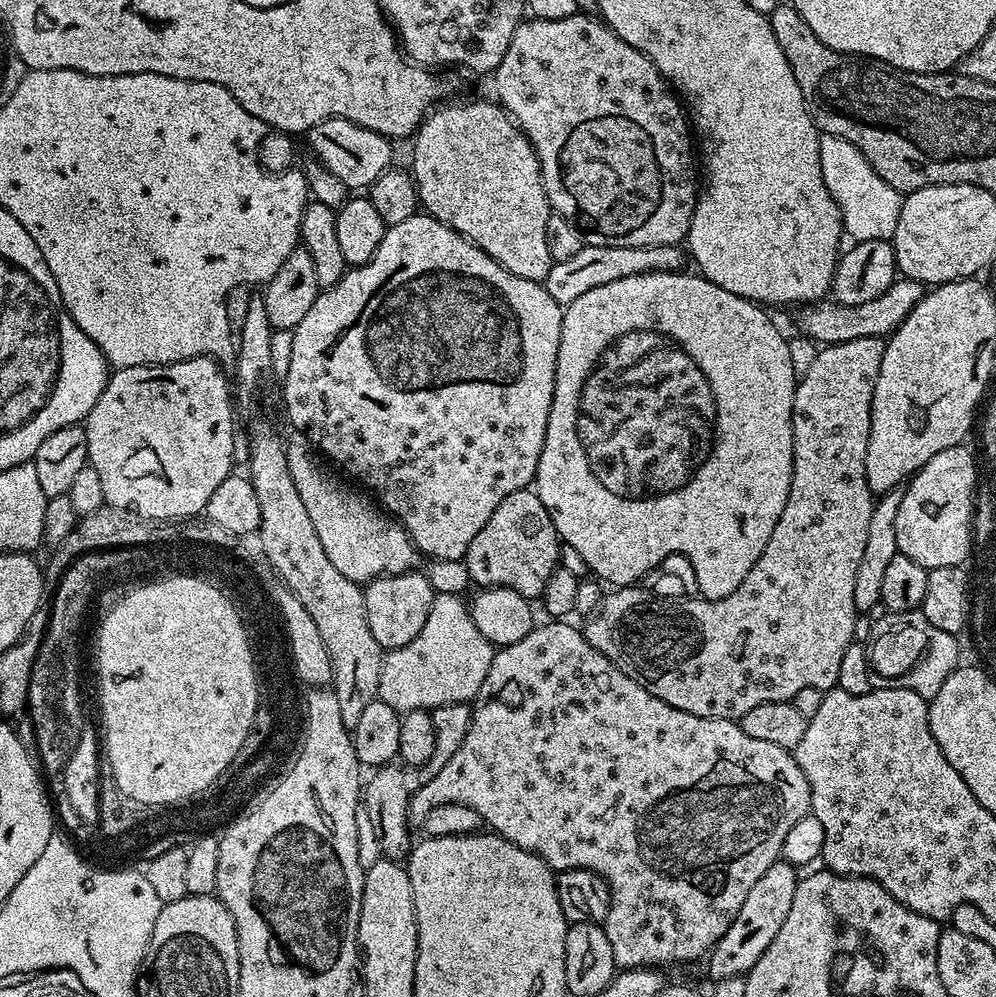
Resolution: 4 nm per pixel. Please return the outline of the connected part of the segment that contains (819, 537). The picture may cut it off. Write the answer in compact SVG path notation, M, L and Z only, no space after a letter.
M871 336L870 338L854 338L854 342L838 342L830 344L819 349L817 357L811 363L810 369L806 370L806 376L796 381L796 393L794 394L794 406L792 407L792 437L794 438L794 474L790 482L790 498L786 498L786 506L782 510L782 518L778 518L778 526L774 526L774 534L770 534L770 542L766 542L766 550L762 550L762 558L758 558L758 562L754 562L754 566L750 570L750 574L746 574L746 578L742 578L742 586L738 586L738 590L734 590L734 594L726 594L726 598L721 600L706 600L703 598L689 598L687 600L663 600L661 596L653 596L651 592L640 586L620 586L615 590L609 591L603 602L600 604L599 612L595 613L587 621L588 625L583 625L582 631L584 637L590 642L590 646L594 646L594 650L598 650L606 658L610 658L610 662L618 670L622 670L622 674L626 674L626 678L634 678L634 682L638 682L638 686L646 686L646 690L650 690L650 694L654 694L654 698L662 698L662 702L666 702L670 706L674 706L678 710L682 710L686 714L694 714L698 718L710 718L711 720L735 720L742 719L749 710L754 710L754 706L762 706L762 702L782 702L783 700L792 702L798 690L807 687L816 687L823 690L831 690L836 687L838 682L838 669L842 663L842 654L846 654L846 650L854 643L852 636L856 632L856 619L858 613L854 606L854 577L858 575L858 562L862 562L862 553L866 547L866 533L870 527L870 514L874 503L874 494L870 490L870 486L866 482L866 442L870 438L870 422L872 421L872 399L874 398L874 386L878 382L878 370L882 366L882 354L884 353L885 341L879 336Z

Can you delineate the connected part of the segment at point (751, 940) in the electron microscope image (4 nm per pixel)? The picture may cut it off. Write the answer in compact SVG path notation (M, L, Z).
M777 862L754 882L750 894L746 894L746 902L742 902L742 910L738 910L738 918L730 922L730 930L718 938L718 942L706 957L708 972L713 981L725 980L731 976L744 976L762 958L766 946L774 942L774 934L782 930L782 922L786 922L786 914L790 914L790 906L794 902L794 890L798 883L797 869L791 864Z

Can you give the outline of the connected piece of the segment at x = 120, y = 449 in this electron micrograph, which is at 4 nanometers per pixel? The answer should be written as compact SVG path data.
M195 356L173 364L143 364L133 368L118 368L109 375L108 385L102 390L98 402L94 402L87 420L82 424L86 430L88 464L98 472L99 481L102 482L104 503L107 507L125 508L126 511L132 511L136 515L145 516L146 519L174 519L176 521L199 517L207 509L210 494L214 494L215 488L221 482L226 482L226 478L234 472L234 442L238 427L236 427L236 416L232 413L232 396L228 393L230 380L229 377L227 380L224 374L226 374L225 369L211 356Z

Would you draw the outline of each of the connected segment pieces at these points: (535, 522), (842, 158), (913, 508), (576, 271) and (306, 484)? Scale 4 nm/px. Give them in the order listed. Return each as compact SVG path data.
M523 488L506 498L490 514L490 522L478 530L470 550L464 555L463 565L473 585L481 584L485 590L509 588L529 598L540 598L544 587L560 563L562 541L554 522L542 506L535 490Z
M821 135L820 161L826 190L830 190L830 198L834 198L838 206L845 233L852 235L853 241L891 240L898 230L898 214L904 205L902 193L873 170L858 146L842 136Z
M968 446L934 454L904 488L898 518L894 518L897 553L927 569L963 565L972 551L975 488L976 460Z
M674 244L662 246L592 246L585 245L568 261L552 264L544 288L561 307L567 307L574 299L586 294L595 286L606 286L606 282L618 282L618 278L630 278L634 274L647 272L679 272L681 249Z
M293 431L291 435L292 437L287 437L284 445L290 478L294 478L294 487L297 488L298 495L302 497L302 503L306 505L306 511L310 514L310 522L314 522L314 531L318 533L318 539L321 540L326 555L330 557L330 562L334 562L336 569L340 573L346 574L346 578L350 578L355 584L361 586L367 584L369 580L377 580L379 576L393 576L413 571L417 567L418 553L403 524L389 515L387 511L377 507L363 491L360 493L355 492L352 488L347 488L334 473L327 472L316 461L317 453L303 434Z

